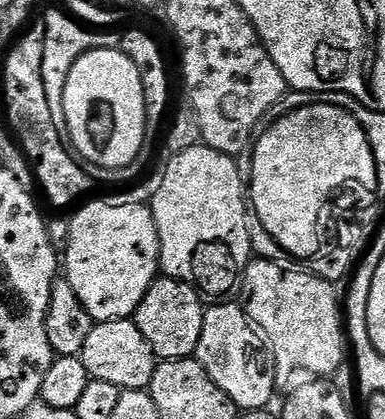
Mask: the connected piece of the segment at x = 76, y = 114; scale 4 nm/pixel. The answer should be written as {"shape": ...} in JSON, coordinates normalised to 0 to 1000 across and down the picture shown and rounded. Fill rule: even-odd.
{"shape":[[[312,115],[301,119],[229,119],[184,162],[174,200],[164,210],[164,267],[169,308],[195,344],[200,365],[244,401],[288,401],[299,411],[343,396],[361,353],[371,353],[377,322],[377,241],[371,191],[361,191],[361,162]]]}

